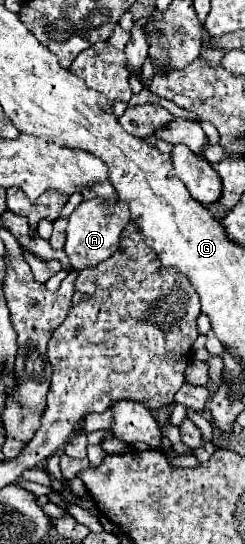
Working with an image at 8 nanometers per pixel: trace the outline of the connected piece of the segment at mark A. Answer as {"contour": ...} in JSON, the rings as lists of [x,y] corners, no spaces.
{"contour":[[[90,199],[82,201],[70,215],[68,219],[68,229],[66,229],[66,245],[64,251],[70,261],[70,269],[82,271],[88,267],[96,267],[98,263],[106,261],[112,257],[118,249],[120,243],[120,233],[128,223],[128,207],[116,203],[112,211],[106,211],[102,207],[100,199]]]}

